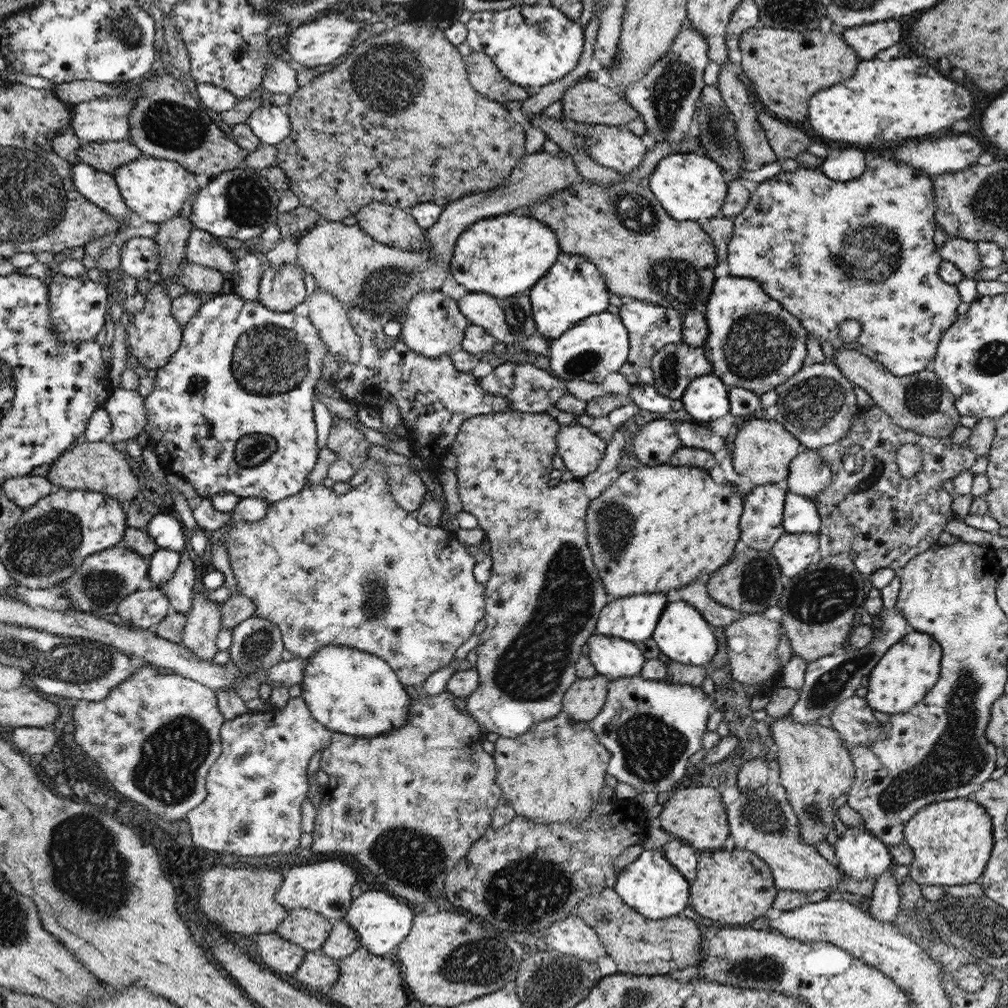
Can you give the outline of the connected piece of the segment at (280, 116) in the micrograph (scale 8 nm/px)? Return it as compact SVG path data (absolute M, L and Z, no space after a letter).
M270 103L258 107L247 120L247 125L254 135L268 145L278 145L291 131L291 122L287 111Z

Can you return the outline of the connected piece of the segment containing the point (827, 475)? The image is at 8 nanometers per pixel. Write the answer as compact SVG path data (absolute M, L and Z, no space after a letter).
M803 449L797 458L790 463L789 476L784 482L786 490L812 499L822 494L827 489L827 486L830 486L832 479L833 472L831 471L831 466L819 455L819 451Z

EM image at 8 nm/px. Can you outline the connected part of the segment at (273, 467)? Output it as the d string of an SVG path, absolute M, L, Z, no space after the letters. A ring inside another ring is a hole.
M235 292L227 295L211 295L206 297L198 312L186 323L182 346L173 354L169 363L165 367L157 369L154 390L145 398L146 407L146 432L149 434L150 448L156 453L162 468L166 472L172 472L189 483L202 498L212 498L216 494L236 494L240 499L259 496L269 503L275 503L289 496L296 495L304 487L308 486L308 476L316 464L320 455L318 444L316 444L316 426L314 426L314 414L312 414L312 404L315 397L315 384L321 377L322 360L327 356L328 348L322 340L320 333L310 317L298 316L294 311L272 312L264 308L259 301L242 300ZM253 432L270 434L276 441L276 451L260 465L254 467L242 467L234 459L234 449L236 442Z

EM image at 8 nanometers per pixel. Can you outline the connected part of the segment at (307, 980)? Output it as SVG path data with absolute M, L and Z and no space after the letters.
M320 950L306 954L296 972L298 982L312 992L336 983L340 976L339 961L332 956L326 956Z

